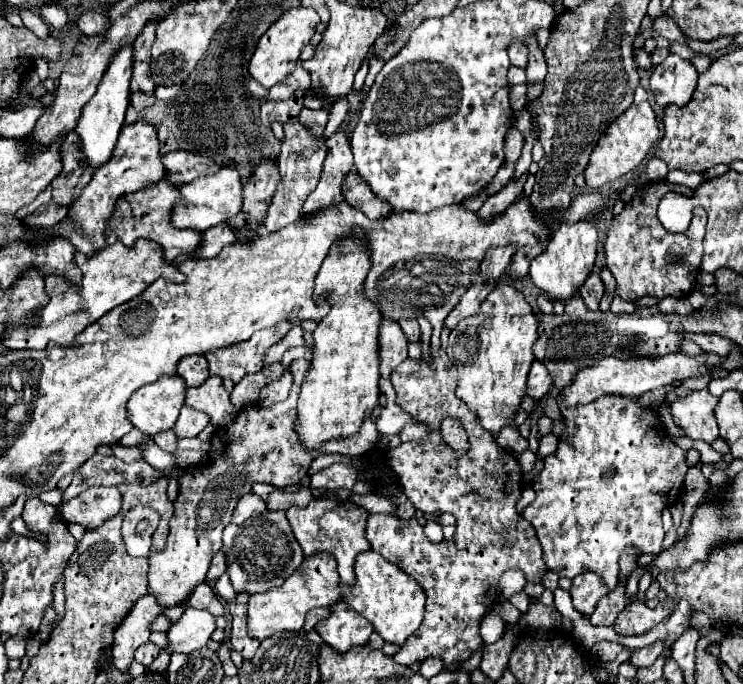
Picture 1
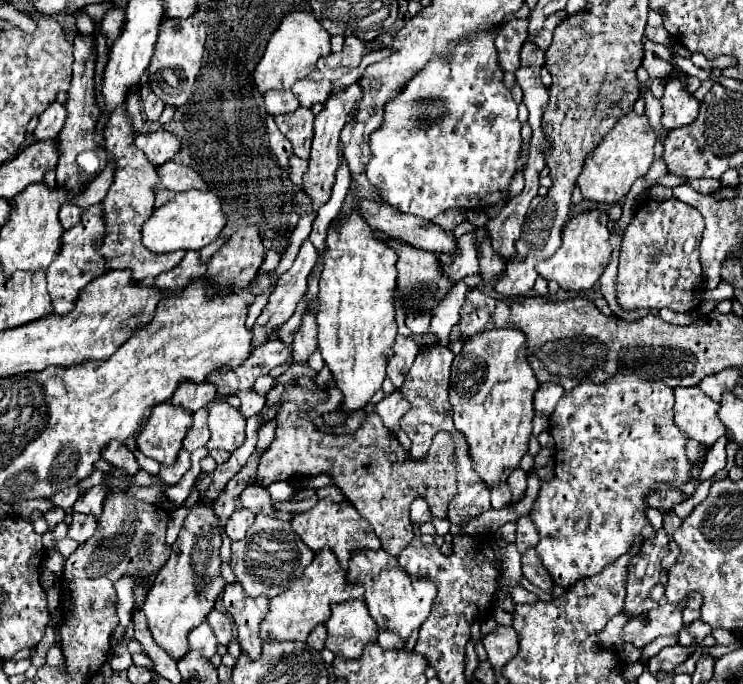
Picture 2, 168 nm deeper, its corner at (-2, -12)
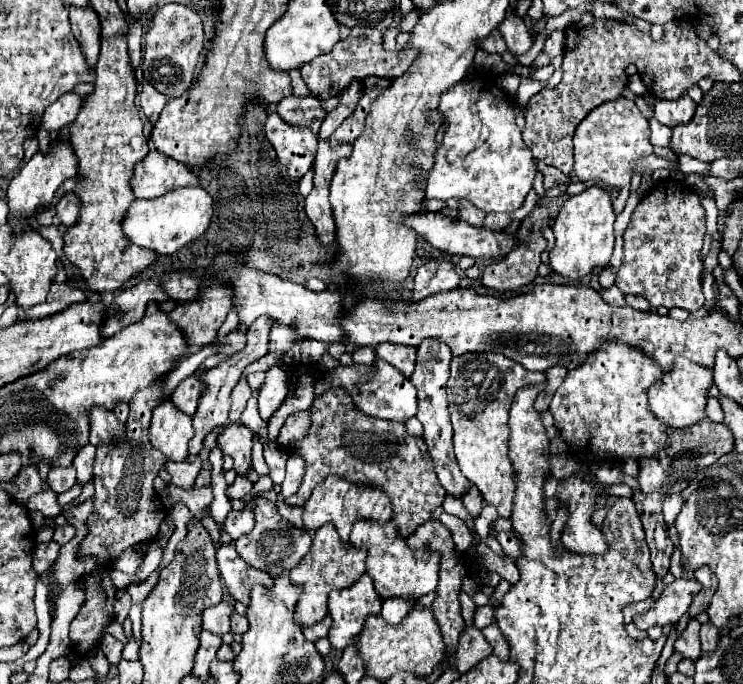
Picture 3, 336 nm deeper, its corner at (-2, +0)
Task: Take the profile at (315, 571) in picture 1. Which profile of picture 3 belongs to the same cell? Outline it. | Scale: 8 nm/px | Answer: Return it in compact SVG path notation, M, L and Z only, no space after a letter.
M323 524L323 528L317 530L313 538L311 550L289 572L291 584L303 588L293 620L297 620L297 624L307 628L325 618L329 592L335 588L349 588L351 584L355 584L365 574L365 556L367 552L363 548L351 548L347 542L341 542L333 524Z

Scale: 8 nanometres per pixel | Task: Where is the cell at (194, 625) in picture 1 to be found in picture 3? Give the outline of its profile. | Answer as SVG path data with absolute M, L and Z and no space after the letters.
M219 602L217 606L211 606L203 612L203 630L213 632L215 636L223 636L229 632L229 616L233 612L233 606Z

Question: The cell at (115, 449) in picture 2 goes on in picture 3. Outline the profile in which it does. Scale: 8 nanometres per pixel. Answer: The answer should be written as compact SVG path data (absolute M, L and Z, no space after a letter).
M97 406L91 410L91 444L99 446L101 442L113 442L125 438L125 426L117 420L113 412Z

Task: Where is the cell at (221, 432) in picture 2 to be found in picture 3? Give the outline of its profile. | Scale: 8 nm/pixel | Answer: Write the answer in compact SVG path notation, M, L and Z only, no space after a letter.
M229 422L217 434L217 446L223 454L229 454L235 460L235 470L239 476L245 476L247 468L251 466L251 442L253 432L243 426L241 422Z

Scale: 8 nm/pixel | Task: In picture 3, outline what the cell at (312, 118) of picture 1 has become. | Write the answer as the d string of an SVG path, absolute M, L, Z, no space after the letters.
M289 96L277 104L277 114L289 122L291 126L303 126L311 132L319 132L319 126L325 118L325 112L319 106L315 96L299 97Z

